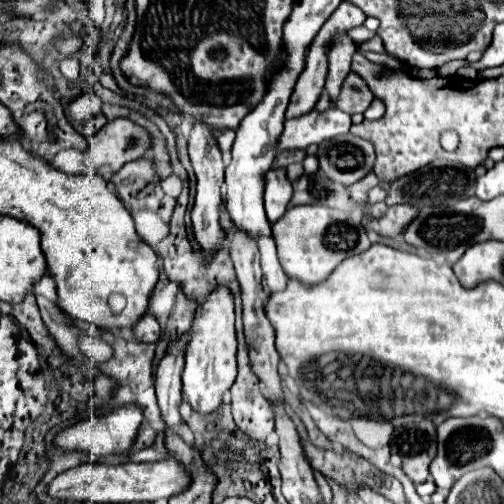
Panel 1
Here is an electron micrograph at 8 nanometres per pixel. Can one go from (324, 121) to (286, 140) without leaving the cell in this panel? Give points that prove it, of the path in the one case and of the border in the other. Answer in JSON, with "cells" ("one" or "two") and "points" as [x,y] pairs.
{"cells":"one","points":[[319,128],[311,137]]}

